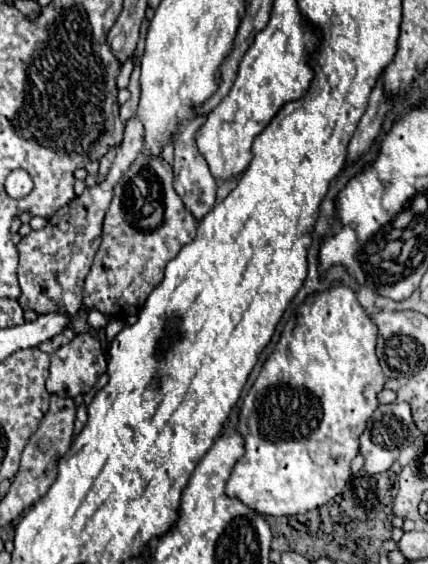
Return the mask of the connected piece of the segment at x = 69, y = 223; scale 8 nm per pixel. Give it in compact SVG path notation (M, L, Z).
M132 117L126 123L122 145L104 181L88 187L82 195L74 197L66 207L60 207L48 219L44 229L30 231L16 245L20 255L18 281L22 287L22 295L18 303L24 311L32 309L36 315L46 315L46 313L76 315L76 311L80 309L80 287L84 287L84 277L88 275L92 267L92 259L100 245L102 219L110 207L110 201L114 195L112 189L118 183L118 179L128 171L128 167L134 163L134 159L140 155L142 133L144 129L140 127L140 121Z

